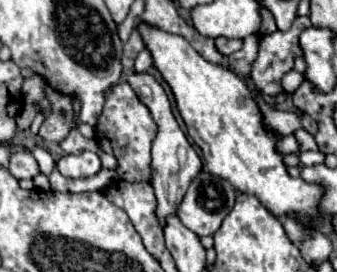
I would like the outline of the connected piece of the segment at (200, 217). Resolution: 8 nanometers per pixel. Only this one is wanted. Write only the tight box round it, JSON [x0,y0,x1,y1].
[178,172,236,236]

